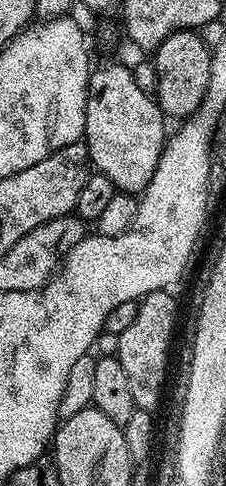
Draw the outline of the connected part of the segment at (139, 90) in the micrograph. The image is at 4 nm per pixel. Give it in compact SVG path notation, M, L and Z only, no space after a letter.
M103 64L100 66L92 67L91 76L87 79L87 109L85 110L85 130L83 131L85 137L85 143L87 146L87 153L91 156L91 163L93 165L94 171L98 175L109 178L109 182L113 182L113 186L120 192L129 192L132 194L141 194L149 186L149 182L153 178L153 174L157 170L157 162L161 158L163 153L163 145L169 136L169 128L166 128L165 117L162 110L152 93L147 92L145 89L139 85L139 80L126 68L123 64Z

